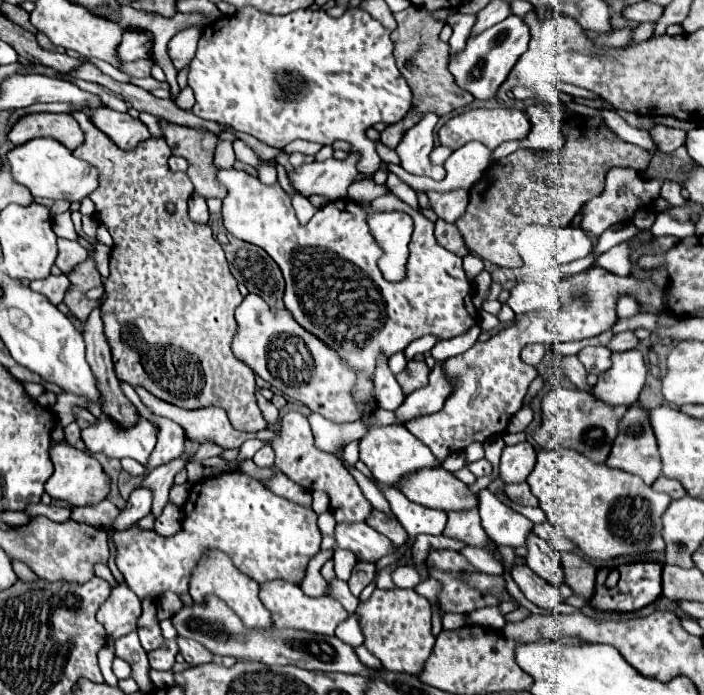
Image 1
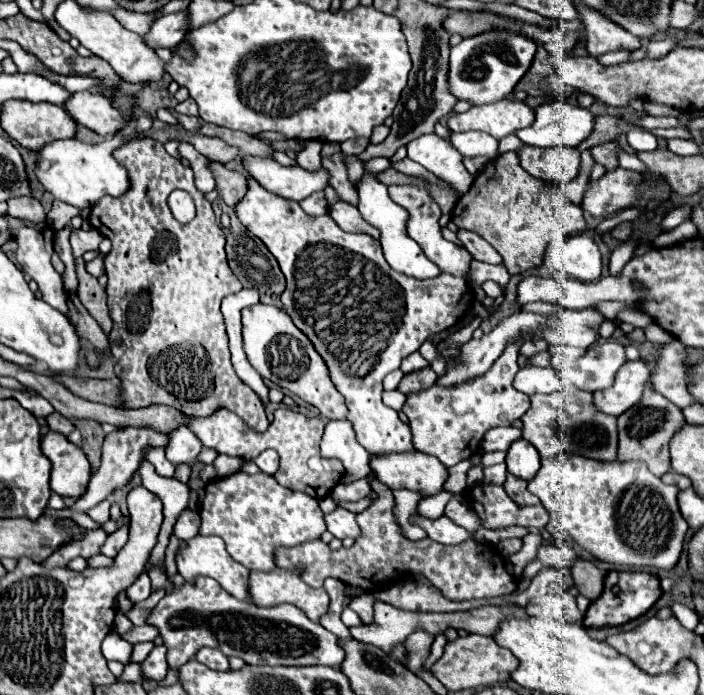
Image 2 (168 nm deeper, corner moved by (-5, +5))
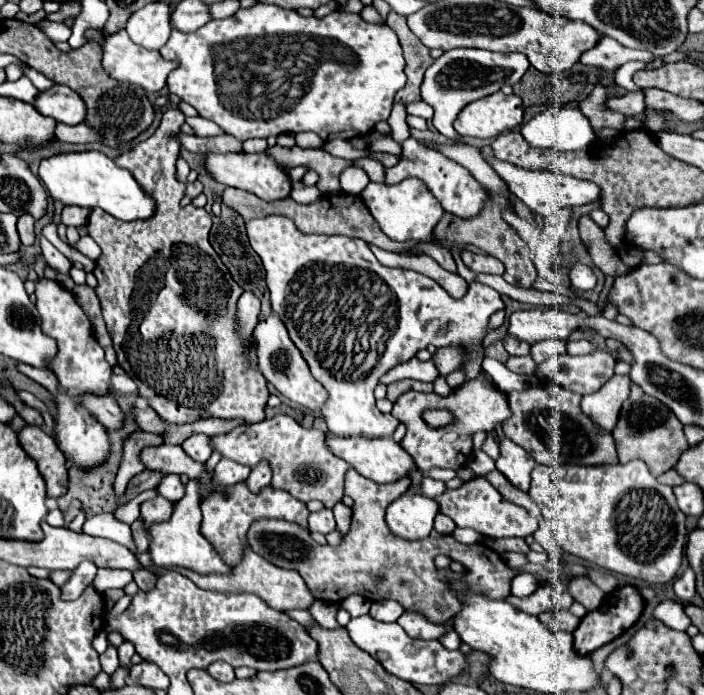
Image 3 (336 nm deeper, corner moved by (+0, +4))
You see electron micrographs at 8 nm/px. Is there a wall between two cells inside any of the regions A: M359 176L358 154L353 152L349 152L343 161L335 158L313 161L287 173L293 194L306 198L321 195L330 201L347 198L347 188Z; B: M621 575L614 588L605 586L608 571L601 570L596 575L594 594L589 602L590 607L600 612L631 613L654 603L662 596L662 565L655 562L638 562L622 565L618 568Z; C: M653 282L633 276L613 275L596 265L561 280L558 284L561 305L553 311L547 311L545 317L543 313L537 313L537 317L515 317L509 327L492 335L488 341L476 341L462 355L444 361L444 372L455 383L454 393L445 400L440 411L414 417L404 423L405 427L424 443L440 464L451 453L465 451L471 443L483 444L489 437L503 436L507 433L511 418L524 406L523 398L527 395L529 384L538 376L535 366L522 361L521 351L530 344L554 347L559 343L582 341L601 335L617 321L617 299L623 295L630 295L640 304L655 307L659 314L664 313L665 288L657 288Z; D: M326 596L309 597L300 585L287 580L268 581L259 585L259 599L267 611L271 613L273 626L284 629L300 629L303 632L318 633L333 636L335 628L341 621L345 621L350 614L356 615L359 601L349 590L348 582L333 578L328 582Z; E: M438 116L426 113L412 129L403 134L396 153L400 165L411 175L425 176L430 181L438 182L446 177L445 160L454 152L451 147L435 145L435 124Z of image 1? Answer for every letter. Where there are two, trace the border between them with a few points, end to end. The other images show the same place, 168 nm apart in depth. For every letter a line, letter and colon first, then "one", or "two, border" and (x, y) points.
A: one
B: one
C: one
D: two, border (327, 595), (332, 596), (349, 614)
E: two, border (434, 146), (429, 157), (433, 163), (443, 165)

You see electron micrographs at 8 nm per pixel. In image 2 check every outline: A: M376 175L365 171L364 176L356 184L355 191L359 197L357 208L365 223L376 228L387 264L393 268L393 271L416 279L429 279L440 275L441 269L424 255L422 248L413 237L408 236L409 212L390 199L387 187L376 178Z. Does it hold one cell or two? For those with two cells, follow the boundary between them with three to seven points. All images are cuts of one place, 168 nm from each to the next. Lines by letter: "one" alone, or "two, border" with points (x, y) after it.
A: one

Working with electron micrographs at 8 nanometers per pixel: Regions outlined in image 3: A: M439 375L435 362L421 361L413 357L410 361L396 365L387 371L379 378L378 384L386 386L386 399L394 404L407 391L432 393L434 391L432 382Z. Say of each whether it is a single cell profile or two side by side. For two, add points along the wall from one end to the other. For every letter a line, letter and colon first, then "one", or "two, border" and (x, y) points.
A: two, border (431, 382), (403, 378), (393, 381), (386, 386)

